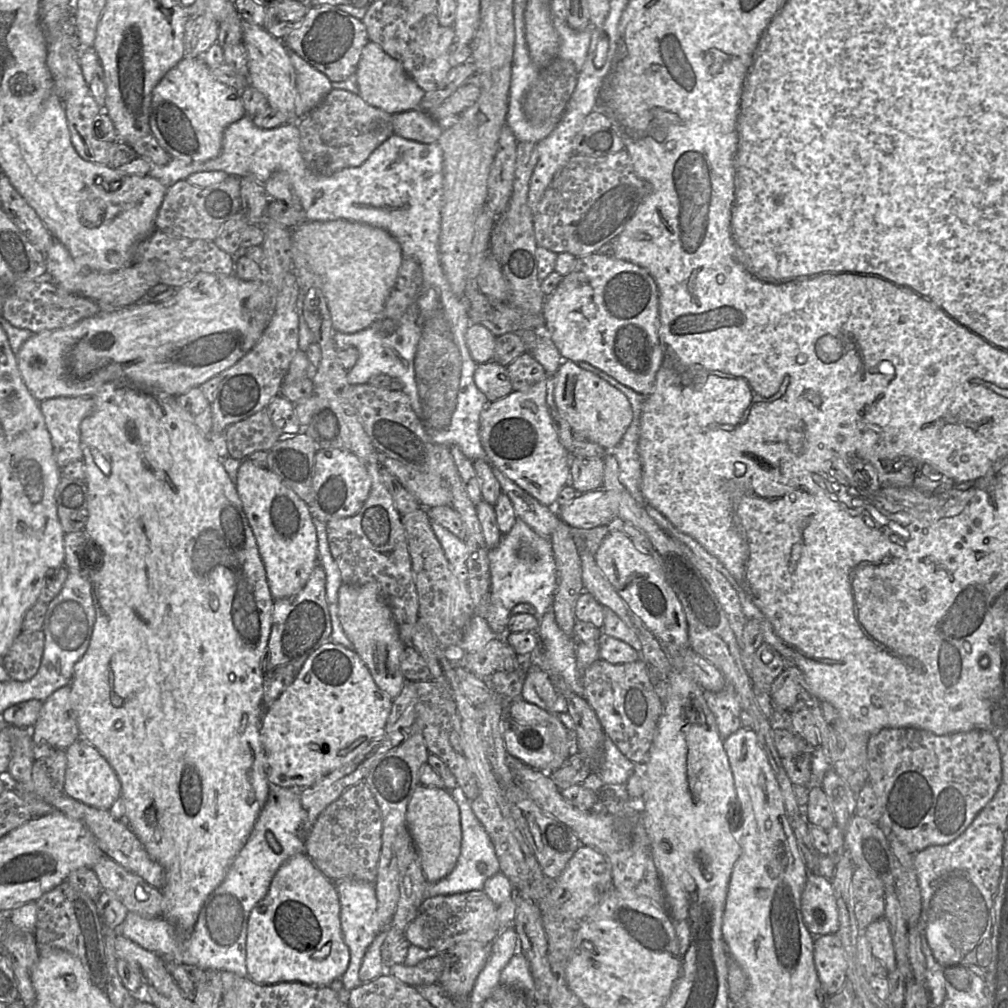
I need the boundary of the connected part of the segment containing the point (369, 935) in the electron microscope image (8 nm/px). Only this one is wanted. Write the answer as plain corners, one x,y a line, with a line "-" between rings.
343,879
335,883
340,900
340,921
344,942
349,948
350,960
345,973
341,976
343,987
348,991
362,985
359,979
359,969
368,947
379,930
379,919
376,916
377,897
374,883
352,879

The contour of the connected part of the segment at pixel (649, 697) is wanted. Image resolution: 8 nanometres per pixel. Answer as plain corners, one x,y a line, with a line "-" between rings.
597,659
583,671
583,684
584,698
595,711
605,734
628,759
644,763
663,711
663,702
653,689
646,663
642,659
629,663

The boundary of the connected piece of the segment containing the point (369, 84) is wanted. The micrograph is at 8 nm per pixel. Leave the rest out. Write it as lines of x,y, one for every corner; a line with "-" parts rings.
369,41
362,50
356,71
359,95
363,100
389,114
418,109
425,91
406,73
400,61

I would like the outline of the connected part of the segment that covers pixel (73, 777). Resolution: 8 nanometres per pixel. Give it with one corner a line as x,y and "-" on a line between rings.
83,739
76,740
66,748
66,757
64,793
85,805
109,810
112,804
121,796
121,783
105,757

